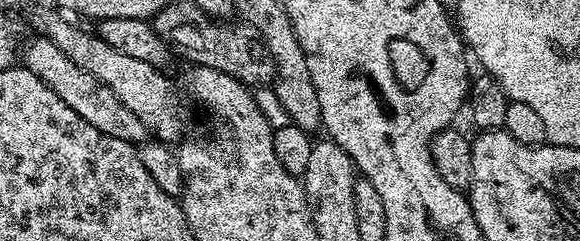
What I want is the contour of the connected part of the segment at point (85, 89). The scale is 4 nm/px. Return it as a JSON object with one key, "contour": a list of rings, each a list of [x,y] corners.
{"contour":[[[46,37],[39,38],[32,39],[25,45],[23,66],[32,70],[50,89],[54,89],[54,93],[58,93],[58,97],[62,97],[62,101],[66,101],[70,109],[74,109],[83,120],[89,121],[99,132],[118,137],[119,140],[133,145],[147,140],[148,130],[145,124],[137,114],[122,105],[122,101],[114,95],[112,89],[80,66],[74,65],[74,61],[70,61],[70,57],[66,57],[66,53],[62,53],[62,49],[54,45],[54,41]]]}

